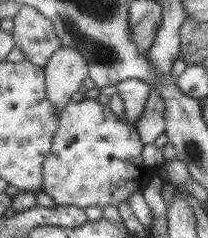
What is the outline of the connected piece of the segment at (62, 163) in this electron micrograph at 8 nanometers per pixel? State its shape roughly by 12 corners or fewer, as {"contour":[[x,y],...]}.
{"contour":[[97,99],[61,113],[42,191],[117,208],[161,167]]}

